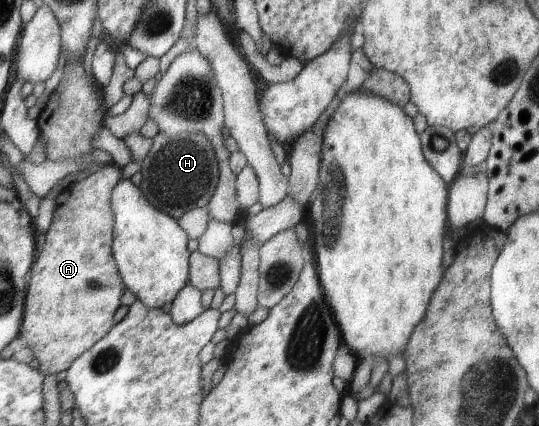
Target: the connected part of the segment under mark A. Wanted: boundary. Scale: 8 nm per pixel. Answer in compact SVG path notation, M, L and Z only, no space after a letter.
M116 163L108 164L95 174L72 184L72 188L63 194L53 210L44 246L36 258L36 264L32 265L31 286L28 287L19 337L32 350L44 375L58 374L70 368L80 355L94 347L114 327L112 316L120 308L120 298L124 294L123 277L114 255L115 212L112 212L111 205L112 191L122 176L118 167Z

